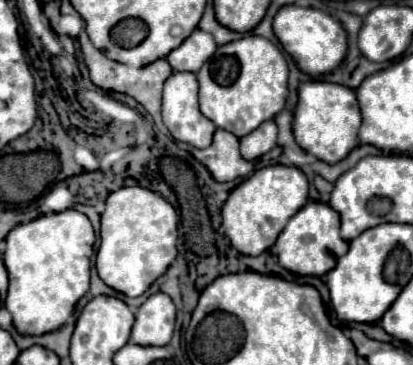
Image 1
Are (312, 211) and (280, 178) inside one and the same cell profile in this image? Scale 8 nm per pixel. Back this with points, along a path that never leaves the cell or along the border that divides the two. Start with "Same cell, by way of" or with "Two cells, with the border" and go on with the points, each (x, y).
Two cells, with the border (269, 251), (276, 243), (280, 232), (286, 227), (288, 220), (309, 199)

